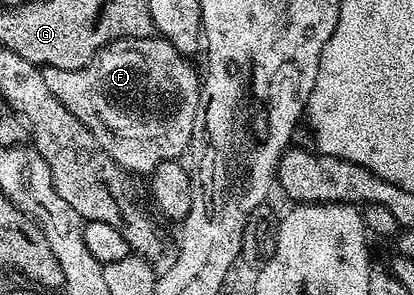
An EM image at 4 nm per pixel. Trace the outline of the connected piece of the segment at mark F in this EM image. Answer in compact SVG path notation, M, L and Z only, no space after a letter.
M161 36L148 38L117 38L108 42L87 64L75 70L43 66L42 75L52 96L96 136L96 140L131 175L149 176L161 162L181 159L185 150L191 149L194 128L200 122L202 83L200 70L193 66L189 57L181 54L168 39Z

